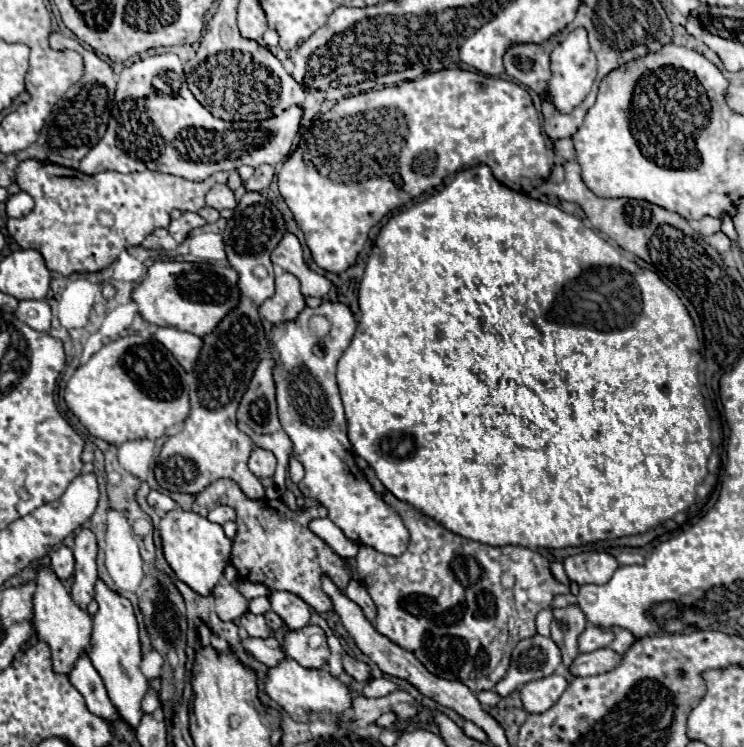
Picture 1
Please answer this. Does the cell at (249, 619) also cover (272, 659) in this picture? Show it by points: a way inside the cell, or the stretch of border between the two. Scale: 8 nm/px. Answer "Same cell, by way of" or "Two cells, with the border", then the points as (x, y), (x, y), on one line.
Two cells, with the border (242, 631), (244, 631), (245, 634), (248, 634), (250, 637), (259, 637), (262, 639), (266, 639), (266, 637), (271, 637), (272, 635)

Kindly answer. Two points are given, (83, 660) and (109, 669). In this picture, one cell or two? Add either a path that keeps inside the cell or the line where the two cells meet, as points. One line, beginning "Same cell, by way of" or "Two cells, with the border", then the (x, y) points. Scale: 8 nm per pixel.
Two cells, with the border (88, 654), (92, 665), (94, 665), (100, 677), (104, 680), (108, 695), (114, 707), (118, 710), (121, 720)

